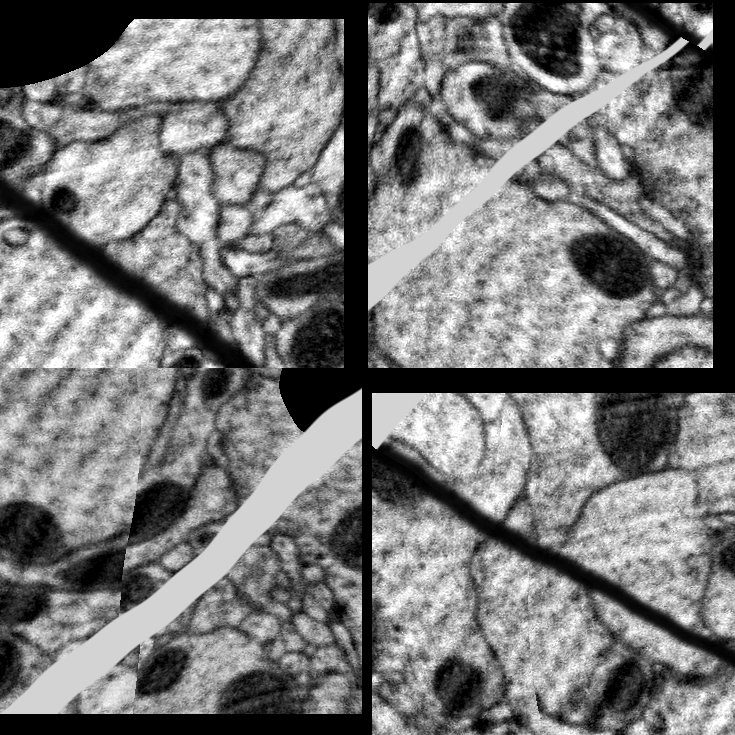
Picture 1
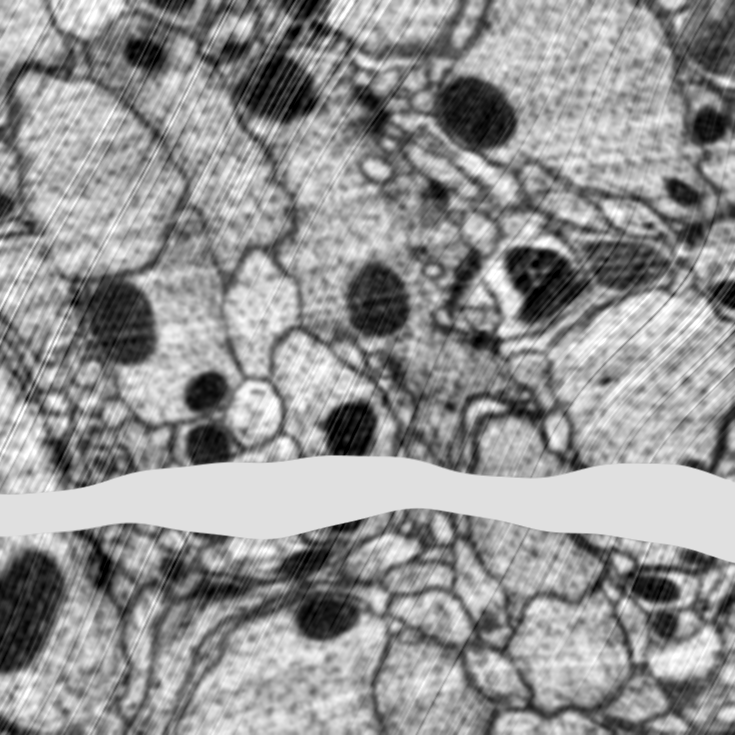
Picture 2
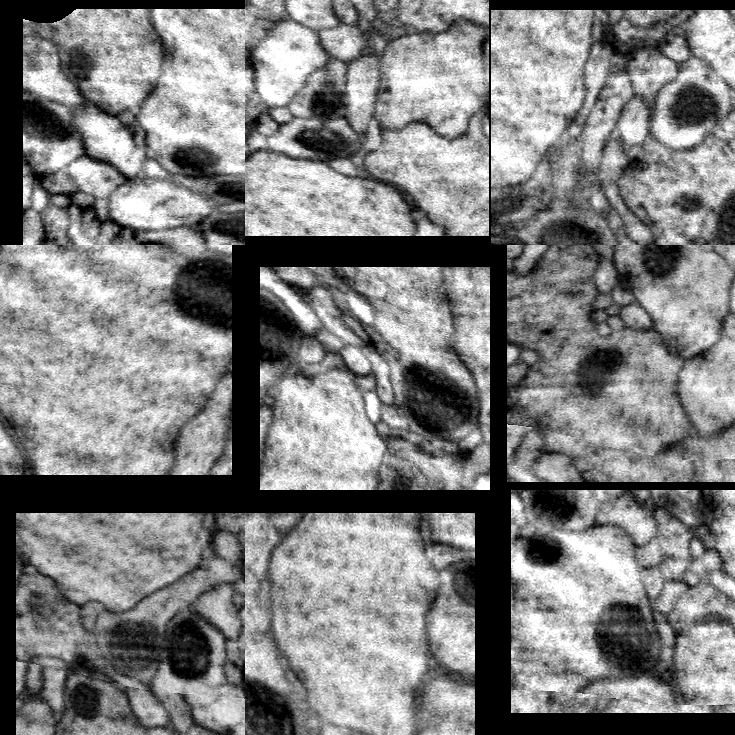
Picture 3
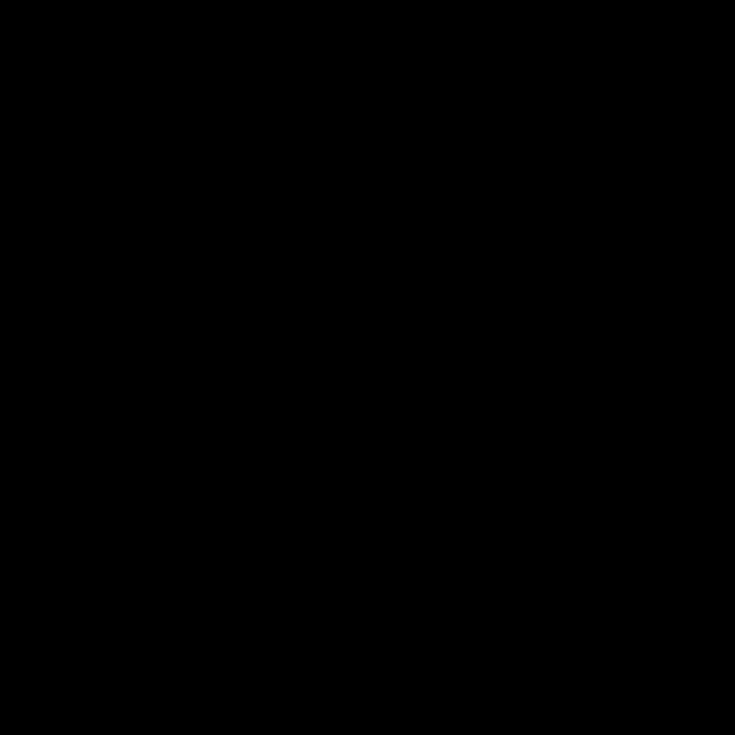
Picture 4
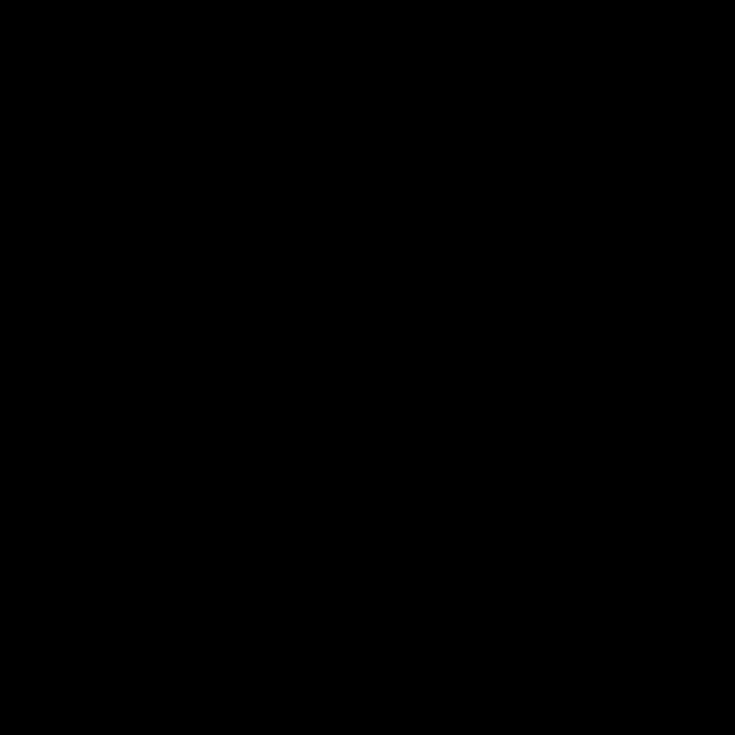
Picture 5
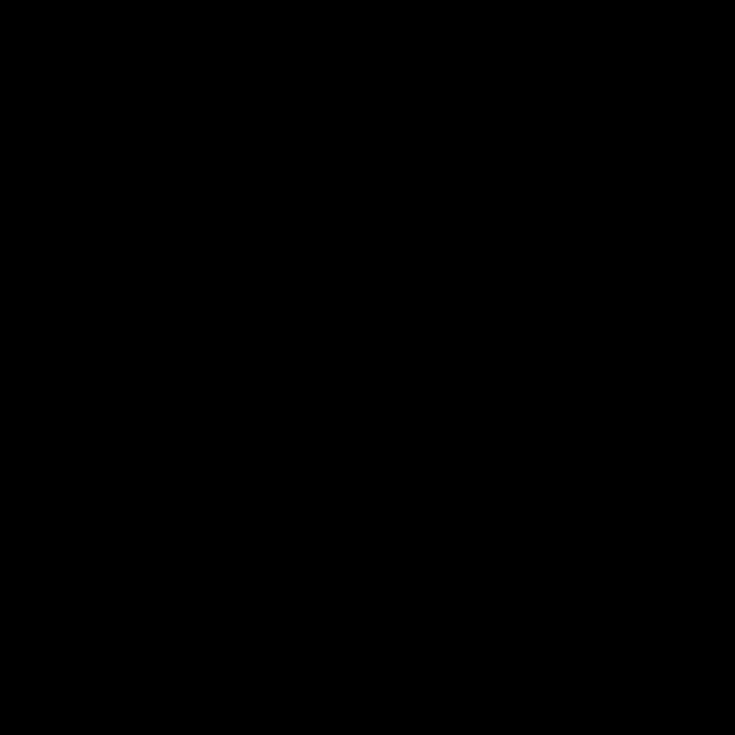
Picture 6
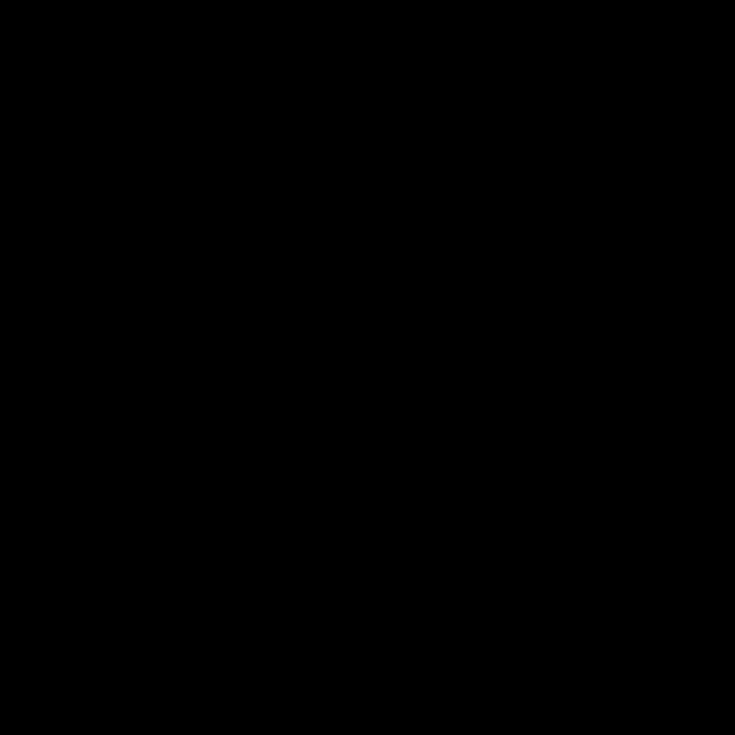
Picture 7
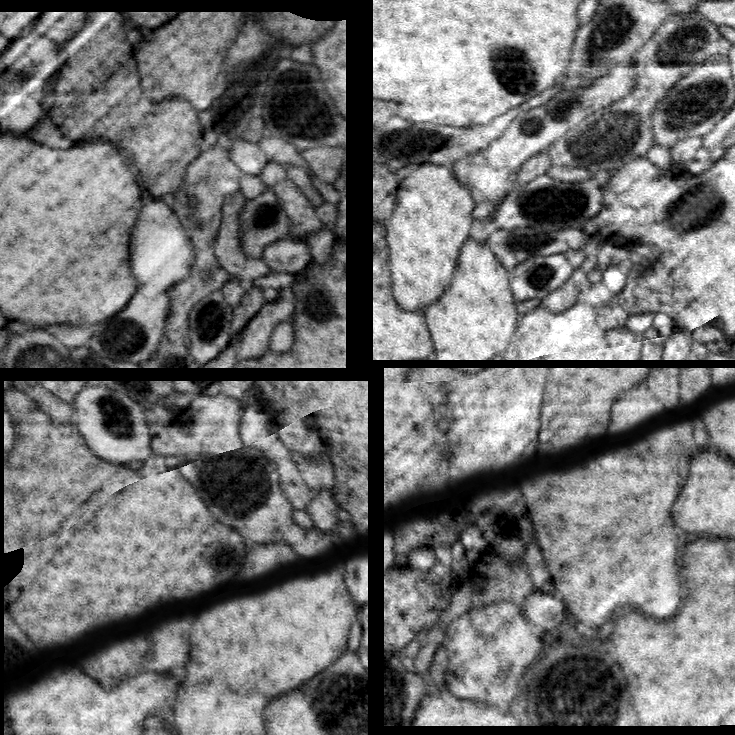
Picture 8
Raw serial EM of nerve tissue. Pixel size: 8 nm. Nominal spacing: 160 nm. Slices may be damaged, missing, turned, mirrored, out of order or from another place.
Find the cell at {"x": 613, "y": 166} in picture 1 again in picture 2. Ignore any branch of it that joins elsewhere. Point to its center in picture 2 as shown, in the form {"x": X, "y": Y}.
{"x": 479, "y": 233}

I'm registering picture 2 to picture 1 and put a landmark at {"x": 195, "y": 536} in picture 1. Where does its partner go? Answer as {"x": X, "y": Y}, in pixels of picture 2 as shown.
{"x": 161, "y": 563}

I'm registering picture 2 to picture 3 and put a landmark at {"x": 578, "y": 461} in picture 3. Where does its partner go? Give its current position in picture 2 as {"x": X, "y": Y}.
{"x": 412, "y": 219}

